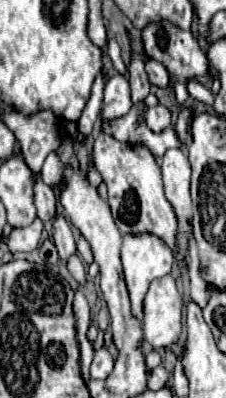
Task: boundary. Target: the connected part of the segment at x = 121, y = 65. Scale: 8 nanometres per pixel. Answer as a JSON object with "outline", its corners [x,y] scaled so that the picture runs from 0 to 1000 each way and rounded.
{"outline":[[[496,98],[478,103],[473,111],[473,133],[496,151],[504,171],[518,176],[527,186],[558,186],[562,166],[535,143],[535,123],[513,101]]]}

